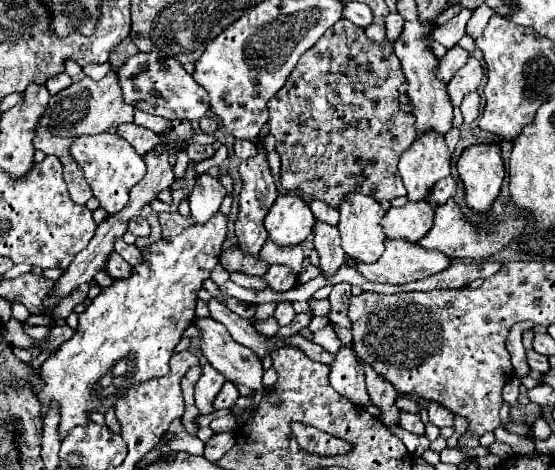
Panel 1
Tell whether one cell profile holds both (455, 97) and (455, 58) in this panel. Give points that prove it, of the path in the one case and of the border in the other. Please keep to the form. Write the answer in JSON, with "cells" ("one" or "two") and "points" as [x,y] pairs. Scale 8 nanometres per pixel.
{"cells":"two","points":[[447,84],[452,80],[454,73],[456,73],[458,69],[461,69],[466,64],[466,61],[469,60],[469,55]]}

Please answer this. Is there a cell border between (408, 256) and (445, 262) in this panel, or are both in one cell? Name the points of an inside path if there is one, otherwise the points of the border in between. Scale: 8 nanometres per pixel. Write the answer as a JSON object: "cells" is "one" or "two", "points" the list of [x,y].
{"cells":"one","points":[[427,258]]}

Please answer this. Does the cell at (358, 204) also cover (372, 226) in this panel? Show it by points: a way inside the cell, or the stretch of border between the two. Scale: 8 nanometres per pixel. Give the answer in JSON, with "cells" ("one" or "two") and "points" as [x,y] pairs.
{"cells":"one","points":[[361,216]]}

